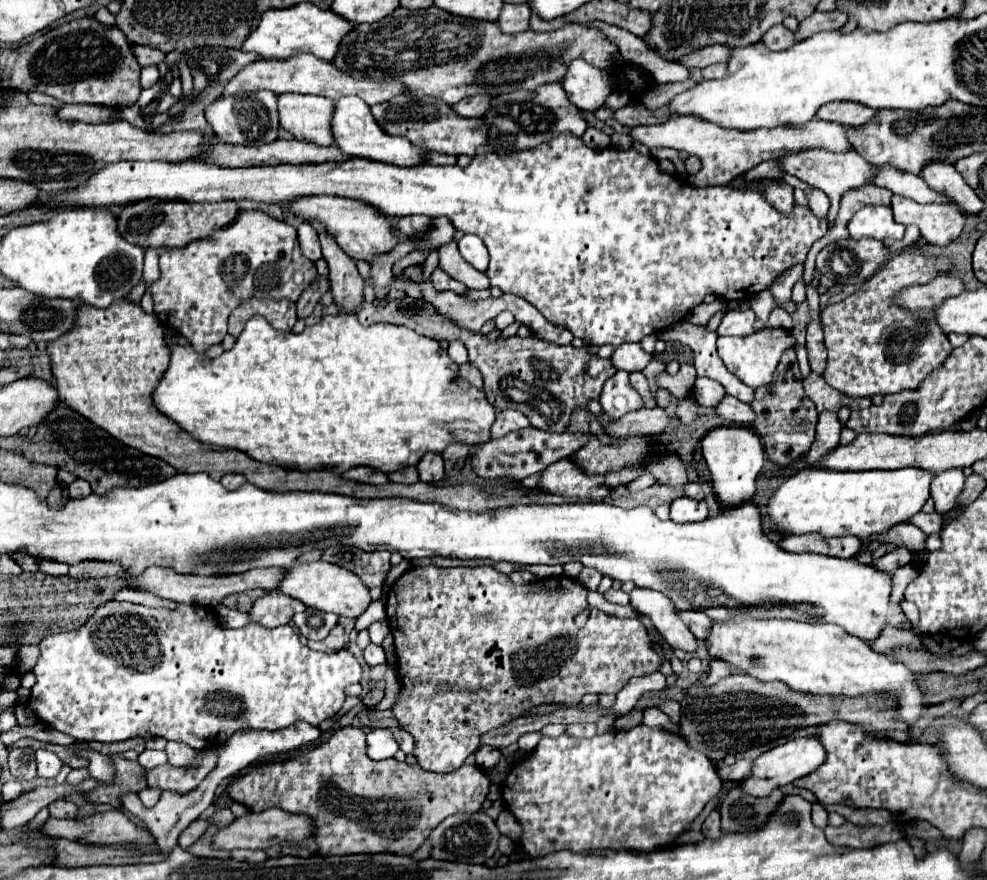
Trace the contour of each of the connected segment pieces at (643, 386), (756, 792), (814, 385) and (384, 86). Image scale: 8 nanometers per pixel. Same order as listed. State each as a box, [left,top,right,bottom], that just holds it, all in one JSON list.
[[631,372,655,408],[741,736,825,796],[803,372,871,412],[221,54,403,104]]

